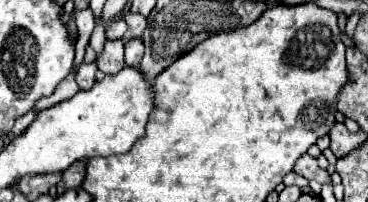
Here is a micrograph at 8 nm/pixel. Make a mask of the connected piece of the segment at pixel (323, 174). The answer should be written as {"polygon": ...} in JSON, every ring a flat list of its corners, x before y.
{"polygon":[[307,153,297,159,293,171,299,173,299,175,303,175,305,179,315,179,319,183,329,183,331,181,329,173,317,165,317,159,311,157,311,155,307,155]]}

